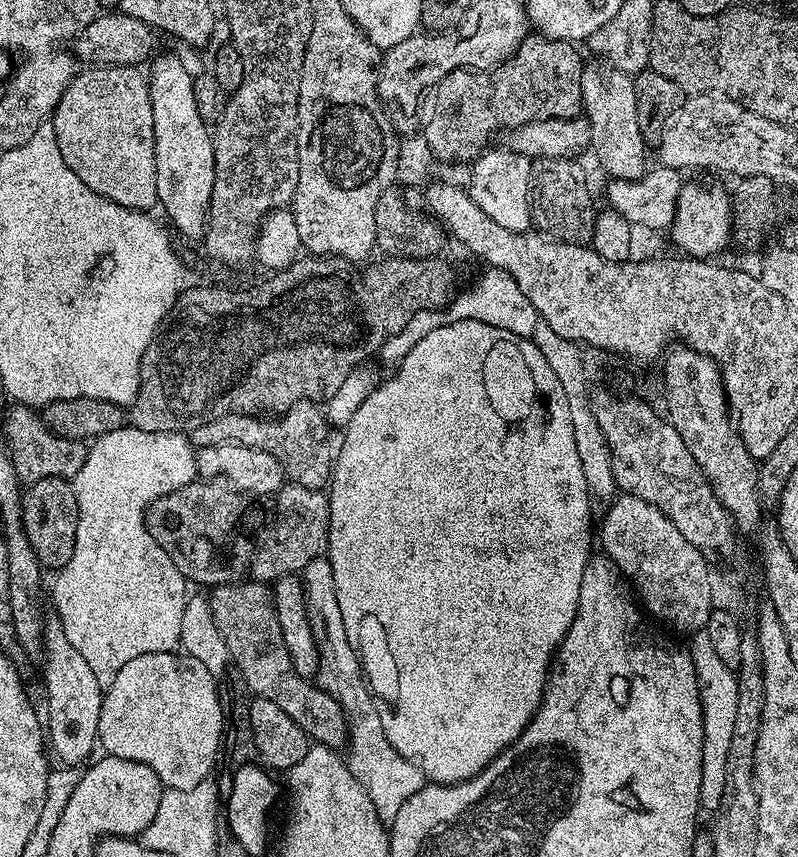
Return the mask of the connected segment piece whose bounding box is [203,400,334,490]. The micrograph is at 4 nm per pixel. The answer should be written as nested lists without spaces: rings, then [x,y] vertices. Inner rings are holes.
[[[303,400],[290,406],[290,410],[286,410],[279,418],[261,418],[247,416],[244,413],[226,414],[214,422],[206,422],[203,431],[212,432],[213,441],[241,444],[270,454],[284,467],[285,477],[293,484],[321,490],[329,487],[334,463],[334,448],[333,445],[332,448],[328,445],[330,425],[319,403]]]

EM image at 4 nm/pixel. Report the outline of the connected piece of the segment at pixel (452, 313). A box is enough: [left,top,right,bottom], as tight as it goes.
[379,270,522,366]

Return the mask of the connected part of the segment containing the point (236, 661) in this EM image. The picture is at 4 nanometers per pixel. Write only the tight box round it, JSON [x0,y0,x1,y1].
[207,582,348,749]

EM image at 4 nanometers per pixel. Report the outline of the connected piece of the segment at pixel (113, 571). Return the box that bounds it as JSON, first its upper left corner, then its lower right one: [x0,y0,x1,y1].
[52,426,197,689]

